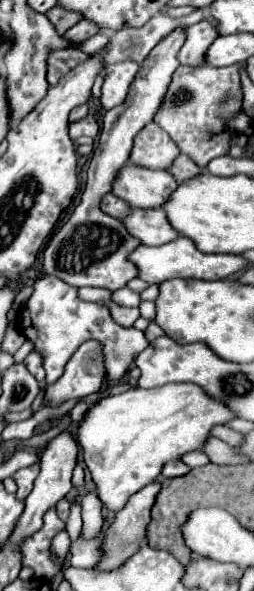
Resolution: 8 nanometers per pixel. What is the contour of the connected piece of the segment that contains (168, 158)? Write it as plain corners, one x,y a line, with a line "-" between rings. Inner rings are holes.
148,123
136,135
130,161
146,169
168,169
168,165
172,165
178,155
180,149
174,145
168,133
162,131
156,123

